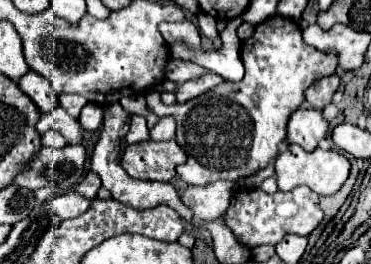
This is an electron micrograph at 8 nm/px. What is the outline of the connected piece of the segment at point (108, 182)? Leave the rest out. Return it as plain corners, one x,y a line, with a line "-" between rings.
113,103
111,107
105,107
103,111
105,111
105,123
103,123
103,129
101,129
101,139
95,145
93,155
91,155
91,171
101,177
103,187
113,193
113,199
127,203
135,209
147,209
147,207
157,207
159,203
167,203
169,207
175,207
175,211
181,211
185,215
185,221
191,223
193,215
187,207
183,207
183,203
179,203
179,195
177,195
177,191
171,183
159,183
159,181
147,183
147,181
133,179
133,177
127,175
127,171
119,163
119,151
121,151
121,139
129,131
129,113
119,103

